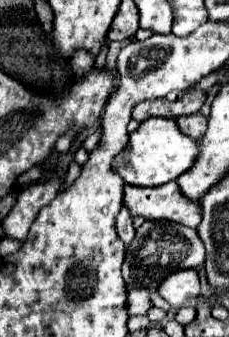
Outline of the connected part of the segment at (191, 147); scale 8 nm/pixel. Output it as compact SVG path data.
M148 117L146 121L140 123L140 127L134 133L130 133L130 139L126 145L126 159L122 161L122 165L134 171L134 183L130 185L158 187L178 179L192 165L198 151L200 151L198 141L182 135L174 119Z

